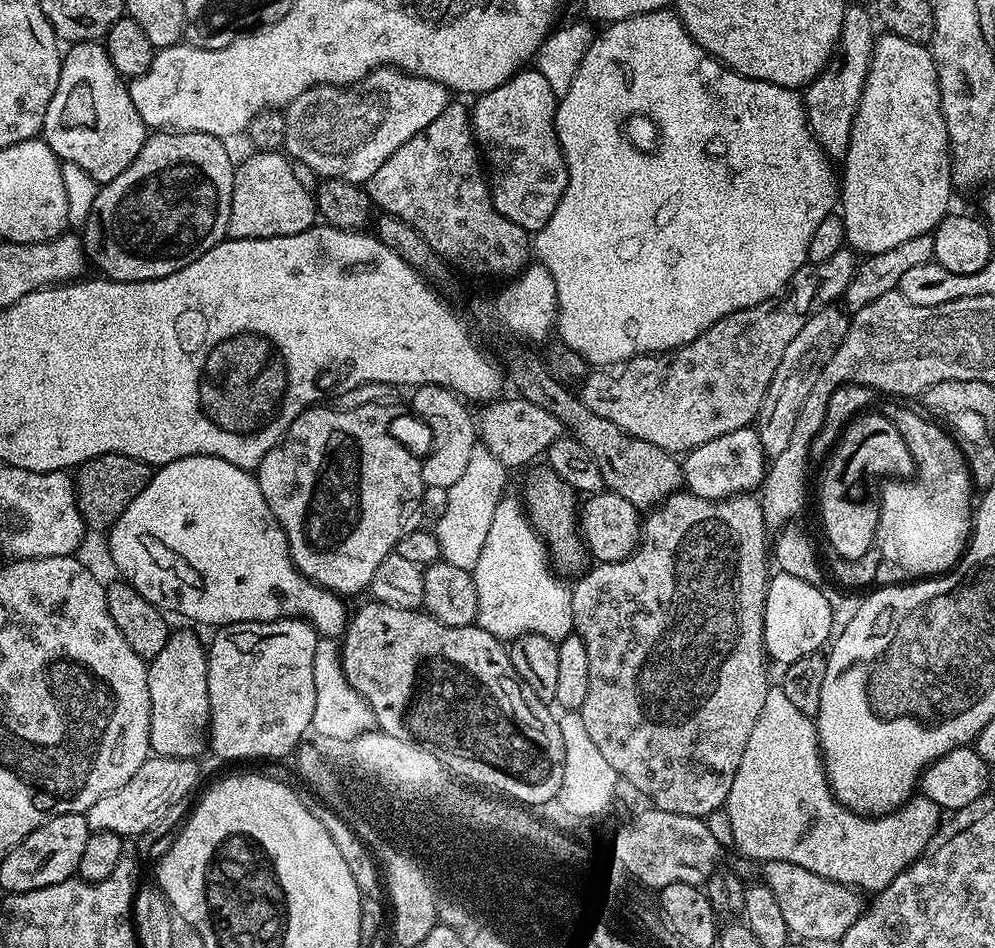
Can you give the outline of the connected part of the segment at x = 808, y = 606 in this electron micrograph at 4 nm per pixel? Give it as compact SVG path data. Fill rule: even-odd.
M777 571L768 581L768 593L764 599L764 650L767 659L777 660L780 666L785 666L811 652L821 651L830 640L830 620L830 605L817 585Z

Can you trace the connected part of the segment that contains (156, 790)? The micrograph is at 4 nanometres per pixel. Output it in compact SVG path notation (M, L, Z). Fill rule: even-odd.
M149 755L147 760L138 766L138 774L118 790L98 798L94 806L86 813L88 827L93 832L113 832L125 838L140 836L148 832L196 784L195 759L183 760L169 756Z

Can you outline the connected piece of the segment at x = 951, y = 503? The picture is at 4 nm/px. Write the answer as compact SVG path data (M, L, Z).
M888 404L882 408L883 415L891 420L892 424L902 434L906 446L912 455L914 475L911 479L896 478L878 492L880 517L876 527L875 547L880 549L881 557L888 560L896 568L909 572L912 578L935 578L945 572L952 571L964 555L965 548L972 535L974 523L974 489L972 476L968 473L968 464L964 455L960 453L959 443L952 440L927 415L915 412L912 408L895 408Z

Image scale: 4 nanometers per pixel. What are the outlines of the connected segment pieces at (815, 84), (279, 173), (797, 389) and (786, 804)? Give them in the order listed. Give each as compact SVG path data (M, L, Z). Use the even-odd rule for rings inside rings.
M845 7L842 30L831 60L802 92L804 111L808 113L812 137L820 143L825 156L836 162L843 161L848 153L856 107L860 105L862 90L866 86L872 61L872 45L878 35L877 29L872 29L872 24L874 25L874 16L869 9L867 12L864 8Z
M252 150L234 168L228 236L233 240L261 240L302 234L317 223L316 201L310 188L296 177L293 161L283 151Z
M840 306L817 308L805 319L802 330L798 330L798 335L790 341L790 346L786 346L786 354L782 354L778 370L774 370L774 378L770 382L766 398L762 398L762 406L754 421L765 457L773 458L786 450L790 433L794 431L794 422L798 422L798 410L802 410L802 402L806 402L810 390L814 390L814 382L818 382L818 374L822 374L826 362L830 362L846 338L850 316L843 307L836 307Z
M778 684L769 687L724 809L732 825L733 845L746 857L790 862L874 894L929 849L942 816L938 805L922 794L881 816L865 816L845 807L828 786L815 721L800 712Z

